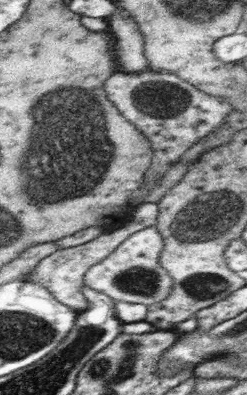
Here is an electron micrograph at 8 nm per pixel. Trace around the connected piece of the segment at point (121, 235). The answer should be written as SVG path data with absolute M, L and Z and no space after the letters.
M126 219L121 228L117 228L109 233L104 233L101 238L88 242L87 244L61 250L45 258L34 270L34 277L41 281L58 300L64 304L70 305L70 308L77 309L79 312L86 311L90 308L89 297L85 293L85 276L87 272L98 263L108 259L118 251L122 244L126 243L133 234L146 228L146 222L135 222L132 219Z

